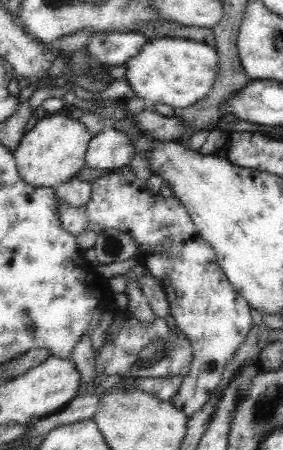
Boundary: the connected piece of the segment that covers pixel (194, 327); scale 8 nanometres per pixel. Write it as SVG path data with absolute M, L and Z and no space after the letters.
M130 165L105 172L105 175L93 180L90 186L91 200L85 207L88 229L92 229L97 236L105 230L110 232L117 230L122 234L129 234L137 242L136 257L143 260L147 273L159 280L168 300L167 315L173 317L176 326L193 348L189 371L181 376L181 385L169 401L176 409L182 411L187 422L197 411L201 411L207 402L211 401L213 394L217 393L216 389L230 357L247 339L254 326L249 304L233 289L224 271L219 267L215 250L203 239L187 208L175 198L175 195L171 198L163 198L160 191L157 193L151 191L148 188L147 179L139 179L132 172Z

